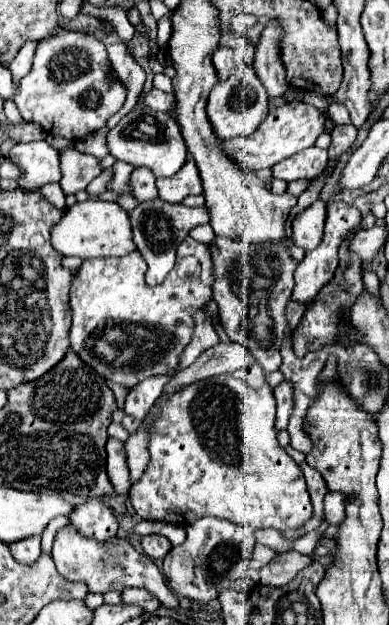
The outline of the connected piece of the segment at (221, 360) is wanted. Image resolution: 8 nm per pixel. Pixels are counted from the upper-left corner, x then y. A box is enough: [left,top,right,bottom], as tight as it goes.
[164,342,256,392]

